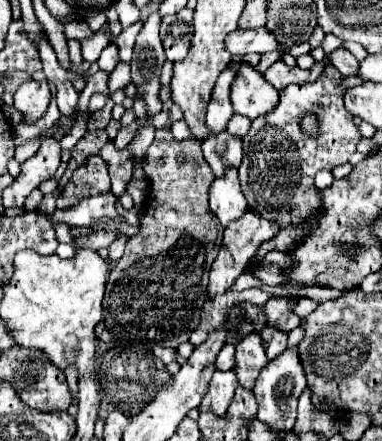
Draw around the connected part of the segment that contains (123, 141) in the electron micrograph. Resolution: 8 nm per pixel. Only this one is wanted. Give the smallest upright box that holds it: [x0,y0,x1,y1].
[113,121,137,149]

